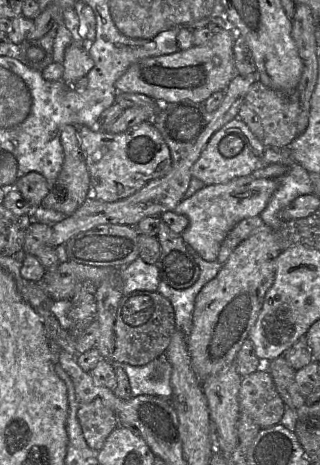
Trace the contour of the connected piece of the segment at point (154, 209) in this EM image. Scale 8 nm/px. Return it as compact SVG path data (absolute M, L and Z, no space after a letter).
M237 74L226 88L221 104L213 112L208 112L203 103L189 100L163 103L161 109L152 119L152 123L170 149L172 160L170 171L161 178L151 180L133 195L119 201L104 202L94 198L93 195L88 196L73 214L51 226L50 245L56 247L65 244L73 236L101 224L136 226L140 220L147 216L160 217L167 211L173 211L184 199L192 178L192 167L211 136L238 116L240 106L244 103L248 90L256 80L256 74L247 76Z

